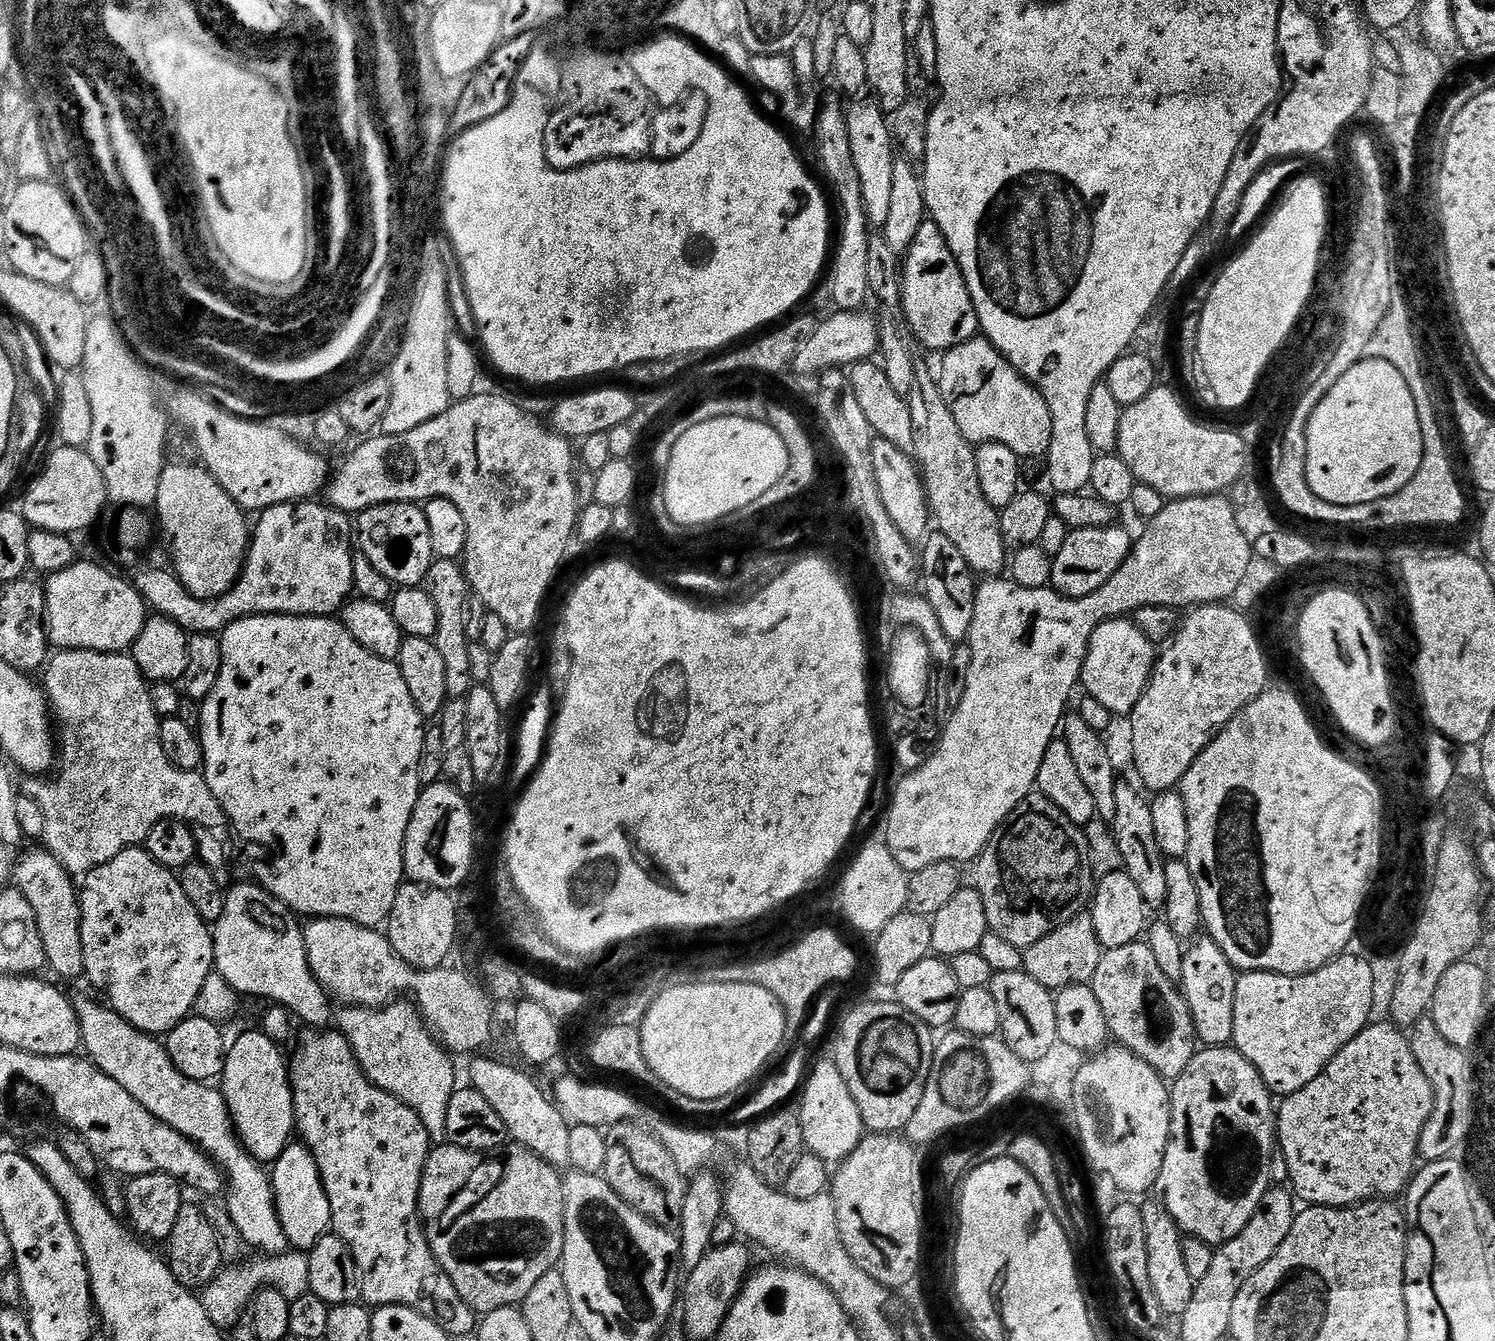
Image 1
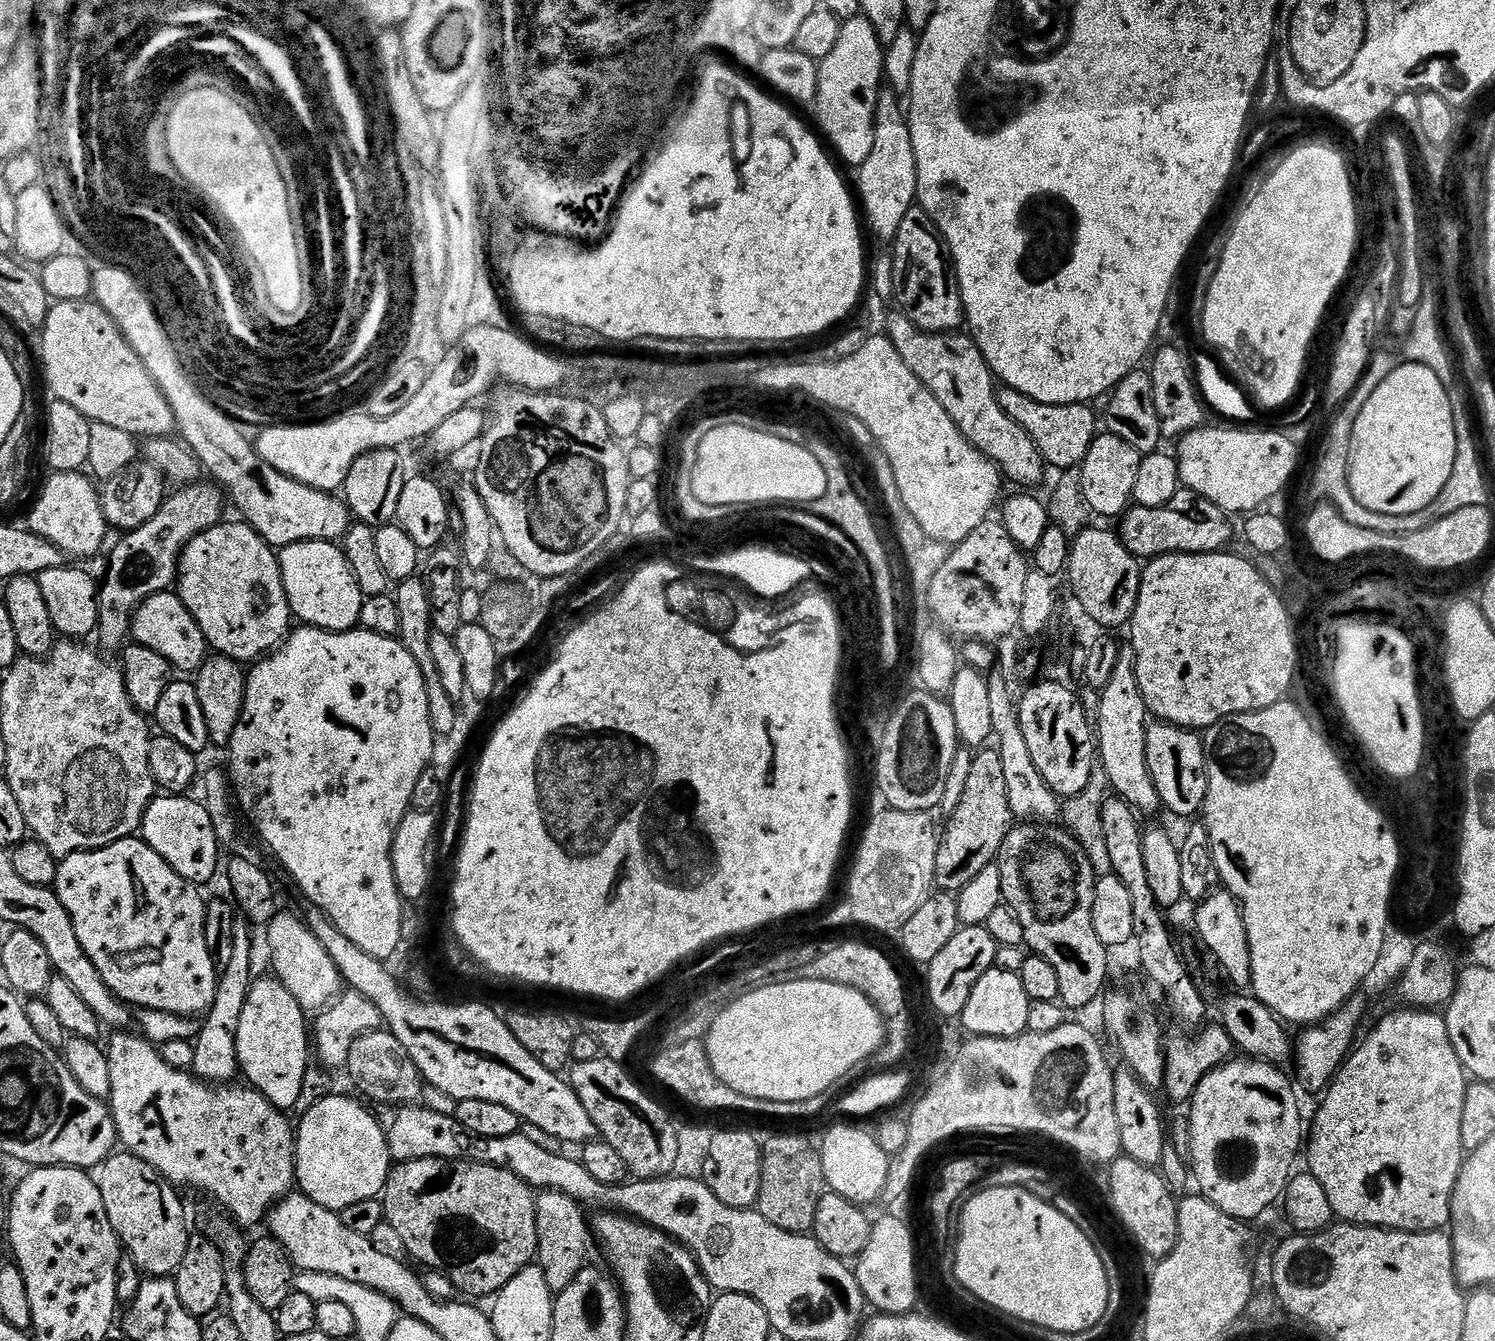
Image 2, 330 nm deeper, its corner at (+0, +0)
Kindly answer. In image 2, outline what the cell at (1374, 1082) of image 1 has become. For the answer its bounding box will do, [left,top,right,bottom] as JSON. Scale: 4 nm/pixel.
[1306,1010,1470,1232]

